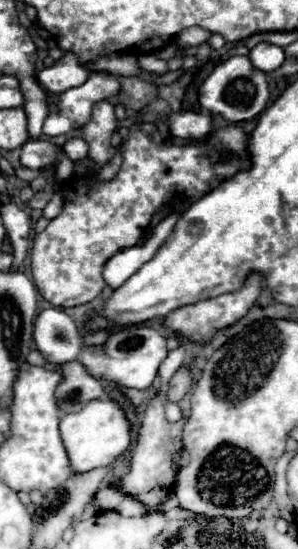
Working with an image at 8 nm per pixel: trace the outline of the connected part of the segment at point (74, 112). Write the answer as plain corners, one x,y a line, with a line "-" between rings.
95,70
95,74
91,74
91,78
87,78
87,82
83,82
83,86
65,90
63,94
47,94
45,88
43,88
43,92
45,92
47,104
49,104
49,116
45,118
43,134
45,134
45,136
61,136
61,134
67,134
67,132
71,132
71,130
81,128
83,124
87,124
89,118
91,118
93,106
95,106
97,102
109,100
111,96
117,96
117,94
121,92
121,84
119,84
117,76

